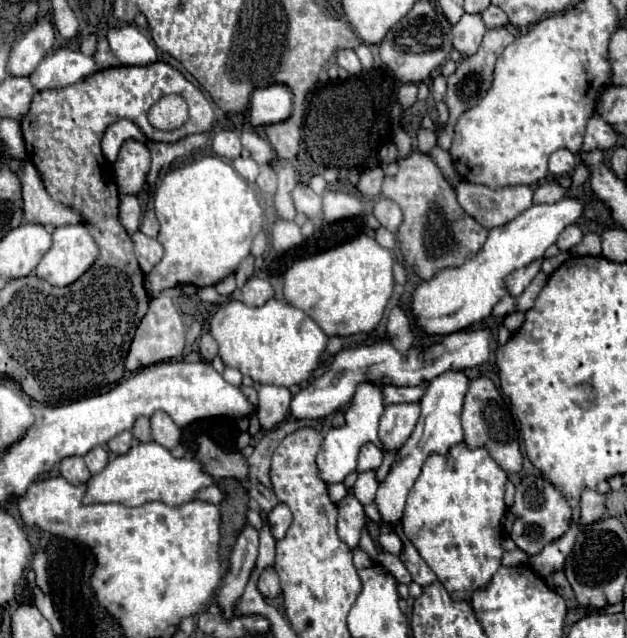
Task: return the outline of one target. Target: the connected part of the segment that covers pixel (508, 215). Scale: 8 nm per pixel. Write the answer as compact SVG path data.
M460 182L456 192L460 206L488 230L510 222L516 214L532 206L532 188L524 184L494 190L482 184Z

